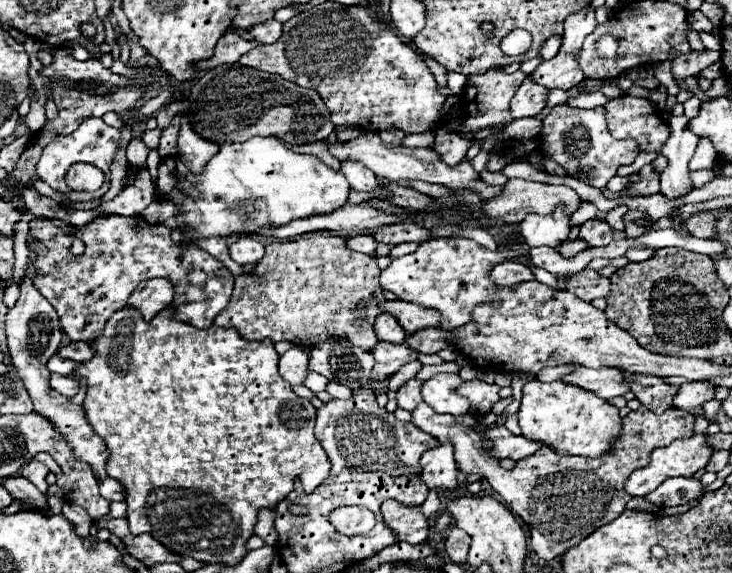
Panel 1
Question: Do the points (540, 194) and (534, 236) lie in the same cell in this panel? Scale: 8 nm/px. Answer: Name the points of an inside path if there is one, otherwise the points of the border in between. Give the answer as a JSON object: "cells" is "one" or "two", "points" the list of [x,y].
{"cells":"two","points":[[519,225],[527,215],[533,213],[539,215],[553,214],[553,211],[560,206],[570,216]]}

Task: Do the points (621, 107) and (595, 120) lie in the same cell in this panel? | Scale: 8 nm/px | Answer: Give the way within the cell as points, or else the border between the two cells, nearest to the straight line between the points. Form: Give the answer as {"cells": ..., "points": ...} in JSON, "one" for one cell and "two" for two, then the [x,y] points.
{"cells":"two","points":[[604,107],[606,108],[608,128],[609,131],[612,133],[612,136],[618,140],[628,138],[636,139],[640,147],[640,152]]}

